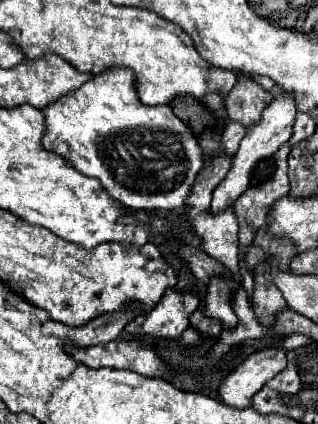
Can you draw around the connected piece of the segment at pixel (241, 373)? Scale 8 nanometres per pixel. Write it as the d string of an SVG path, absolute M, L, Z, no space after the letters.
M263 349L259 353L243 359L231 373L219 383L217 395L229 407L249 407L255 389L261 389L269 379L273 379L283 367L285 351L283 349Z

